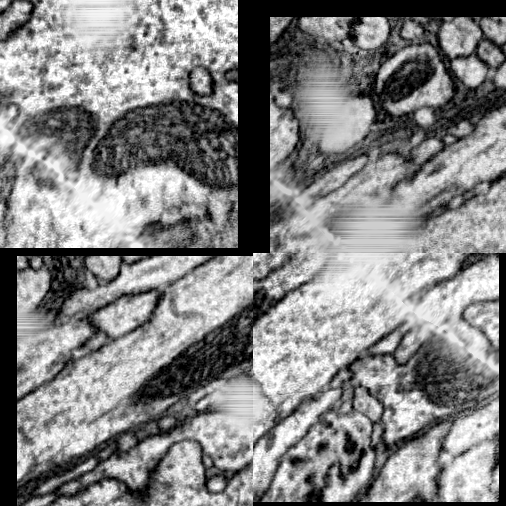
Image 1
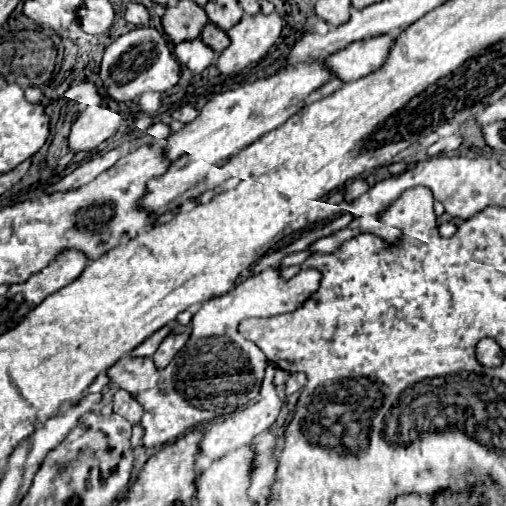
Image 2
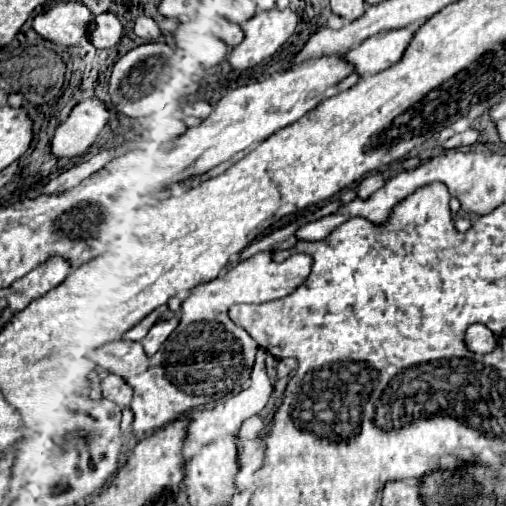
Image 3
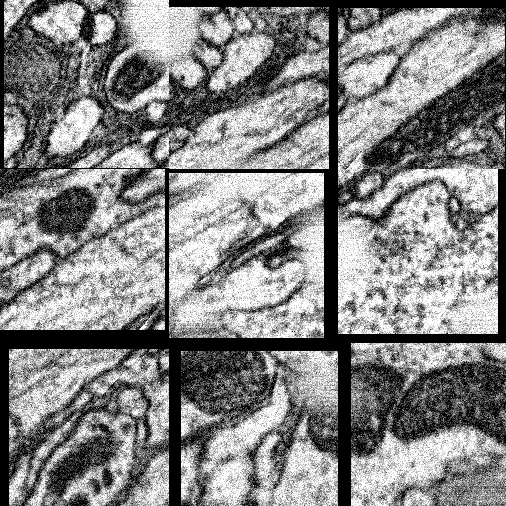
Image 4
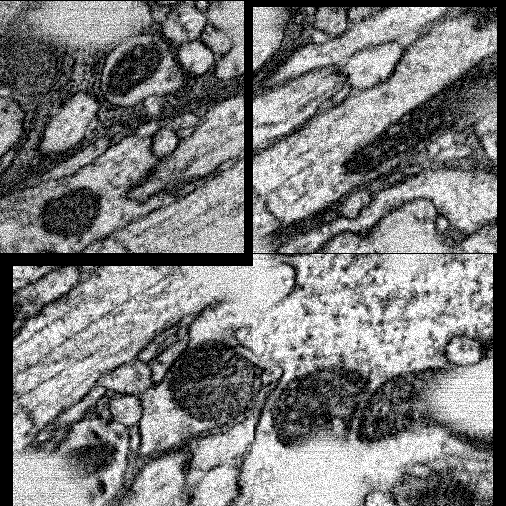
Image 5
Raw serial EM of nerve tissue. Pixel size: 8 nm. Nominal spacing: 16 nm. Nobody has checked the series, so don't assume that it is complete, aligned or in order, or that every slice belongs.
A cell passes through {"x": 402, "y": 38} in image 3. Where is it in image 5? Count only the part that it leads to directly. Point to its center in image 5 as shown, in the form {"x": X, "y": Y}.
{"x": 372, "y": 66}

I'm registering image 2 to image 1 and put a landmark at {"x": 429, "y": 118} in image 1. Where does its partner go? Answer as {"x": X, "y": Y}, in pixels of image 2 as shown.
{"x": 154, "y": 103}

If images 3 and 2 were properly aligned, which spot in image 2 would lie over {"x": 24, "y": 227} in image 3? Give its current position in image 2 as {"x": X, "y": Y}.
{"x": 40, "y": 222}

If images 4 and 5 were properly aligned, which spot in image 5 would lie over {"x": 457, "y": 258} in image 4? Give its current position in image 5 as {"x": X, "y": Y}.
{"x": 442, "y": 270}

